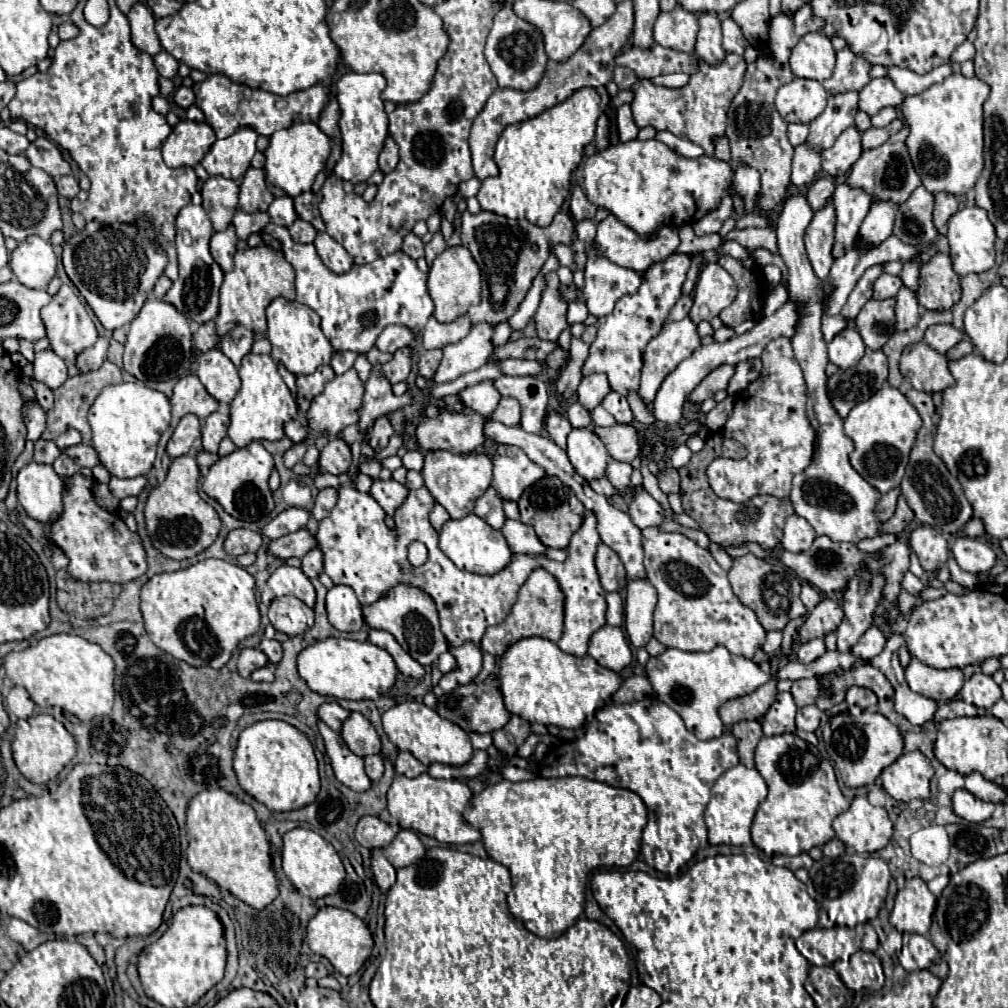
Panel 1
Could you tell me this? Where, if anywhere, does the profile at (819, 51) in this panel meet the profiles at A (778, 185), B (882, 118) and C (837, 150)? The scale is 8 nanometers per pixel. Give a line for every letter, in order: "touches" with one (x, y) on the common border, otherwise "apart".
A: touches (790, 69)
B: apart
C: apart

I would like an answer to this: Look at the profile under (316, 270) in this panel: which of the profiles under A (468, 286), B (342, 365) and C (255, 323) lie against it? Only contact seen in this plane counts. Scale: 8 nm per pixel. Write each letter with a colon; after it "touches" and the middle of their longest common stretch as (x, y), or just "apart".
A: touches (429, 294)
B: touches (347, 350)
C: touches (294, 272)

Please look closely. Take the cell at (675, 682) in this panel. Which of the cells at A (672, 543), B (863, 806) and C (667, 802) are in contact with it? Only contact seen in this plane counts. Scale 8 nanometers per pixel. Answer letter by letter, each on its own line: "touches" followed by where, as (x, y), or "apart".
A: touches (711, 650)
B: apart
C: touches (684, 721)

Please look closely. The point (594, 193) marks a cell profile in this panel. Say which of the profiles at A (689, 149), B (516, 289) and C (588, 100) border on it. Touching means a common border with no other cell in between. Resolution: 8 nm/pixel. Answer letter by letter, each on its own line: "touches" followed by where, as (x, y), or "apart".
A: touches (676, 151)
B: apart
C: touches (575, 168)

